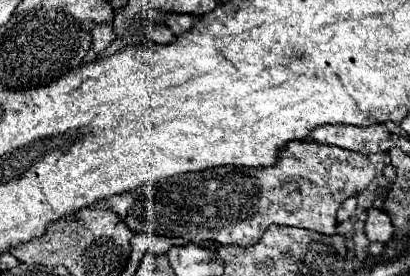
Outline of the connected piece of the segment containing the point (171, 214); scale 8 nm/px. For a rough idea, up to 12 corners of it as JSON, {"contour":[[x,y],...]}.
{"contour":[[302,140],[268,168],[176,174],[102,202],[136,234],[250,246],[334,234],[368,156]]}

